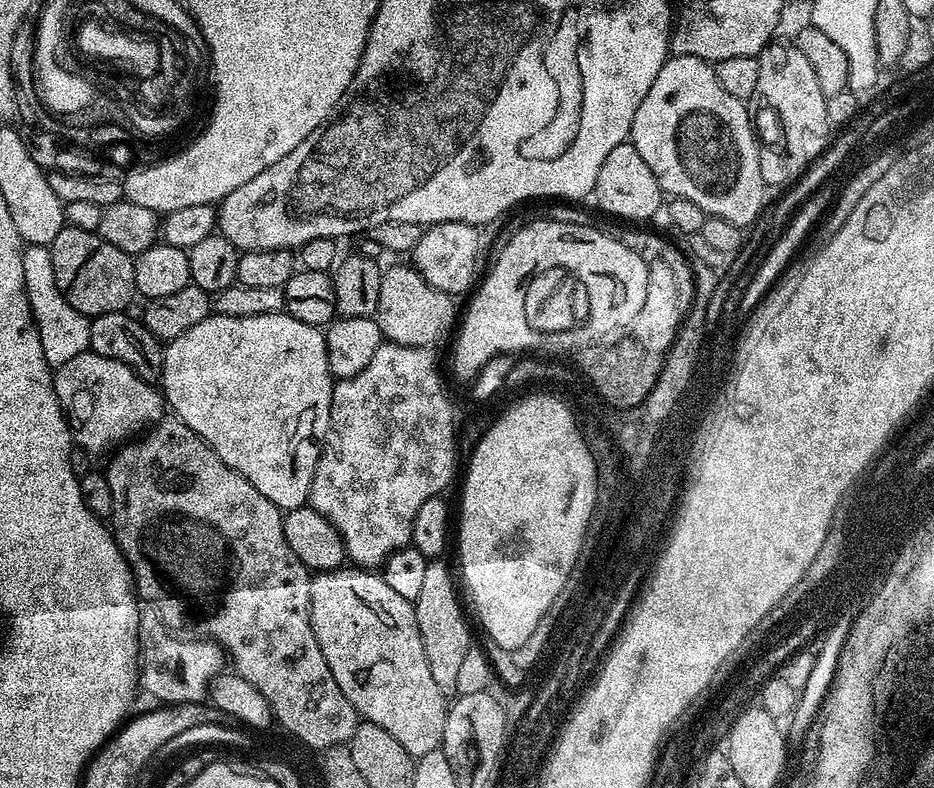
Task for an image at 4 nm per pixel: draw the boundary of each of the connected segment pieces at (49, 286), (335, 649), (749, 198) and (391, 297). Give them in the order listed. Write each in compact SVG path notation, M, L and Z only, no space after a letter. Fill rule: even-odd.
M42 244L25 247L22 254L22 278L38 338L42 338L42 354L46 362L52 365L53 369L58 369L70 362L70 358L78 358L78 354L89 351L89 317L74 310L74 306L70 306L70 302L66 302L66 298L58 290L58 282L54 282L51 247Z
M341 566L313 575L310 622L314 626L314 638L318 638L318 646L322 646L322 658L326 658L326 666L330 666L334 682L338 682L338 690L346 694L357 717L374 726L382 726L386 734L402 742L413 758L435 752L443 745L448 717L446 694L430 675L413 601L402 598L402 594L386 586L383 575L375 571L359 566Z
M669 55L662 70L658 70L658 78L654 78L654 86L650 86L646 98L642 98L642 106L638 106L638 114L634 114L630 137L630 143L636 147L638 154L642 154L646 166L650 166L651 172L654 173L654 178L658 178L661 193L668 195L669 192L669 197L694 202L694 206L701 208L708 216L721 216L726 222L739 226L741 230L747 229L760 217L766 203L766 197L764 197L766 185L762 178L762 166L760 165L761 147L758 143L757 133L754 131L754 120L752 124L752 120L744 108L747 108L745 101L734 98L734 94L726 94L726 90L722 90L716 77L716 69L709 61L699 60L693 56Z
M396 264L393 268L383 269L382 290L378 290L378 306L374 319L385 341L411 348L436 346L448 331L448 335L453 331L457 323L457 301L447 292L430 286L430 282L422 278L419 267L408 264Z

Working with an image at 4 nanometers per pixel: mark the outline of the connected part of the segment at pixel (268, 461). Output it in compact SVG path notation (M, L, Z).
M289 312L278 314L258 314L254 318L230 318L229 316L217 316L211 314L204 321L182 333L180 337L174 337L167 341L164 349L164 375L162 377L162 395L167 407L174 411L175 419L186 422L190 430L200 435L200 439L207 442L218 454L226 466L238 470L246 482L251 482L261 494L266 494L274 506L281 510L302 508L308 504L310 486L314 482L314 470L318 466L318 458L328 439L331 429L330 414L332 413L332 385L334 377L330 370L330 362L326 358L326 342L324 332L315 324L298 322Z

